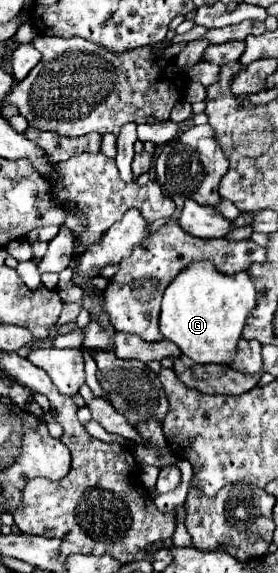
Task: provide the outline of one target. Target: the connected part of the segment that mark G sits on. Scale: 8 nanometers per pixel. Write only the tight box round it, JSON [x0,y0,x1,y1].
[160,263,256,363]

